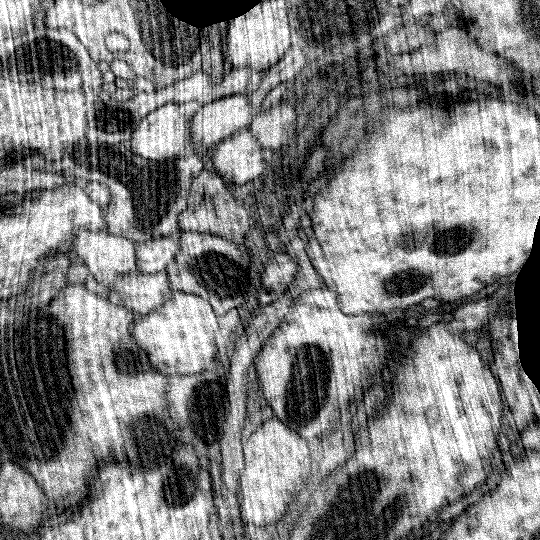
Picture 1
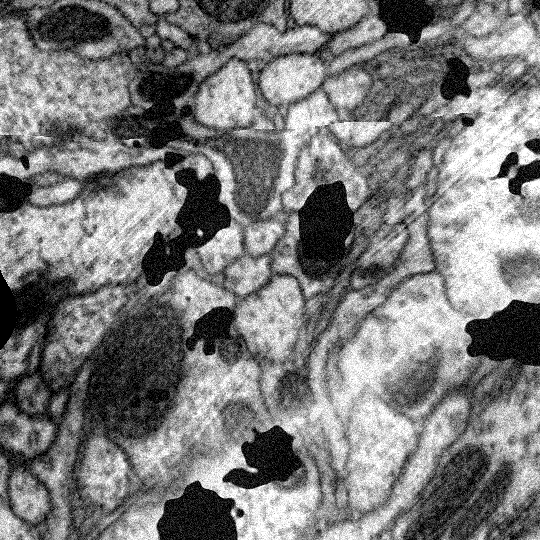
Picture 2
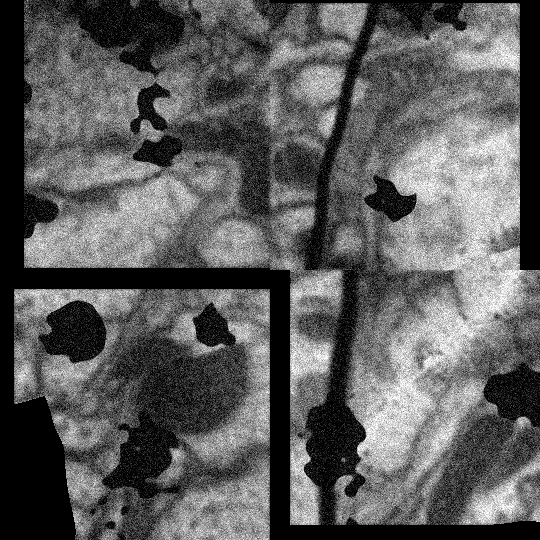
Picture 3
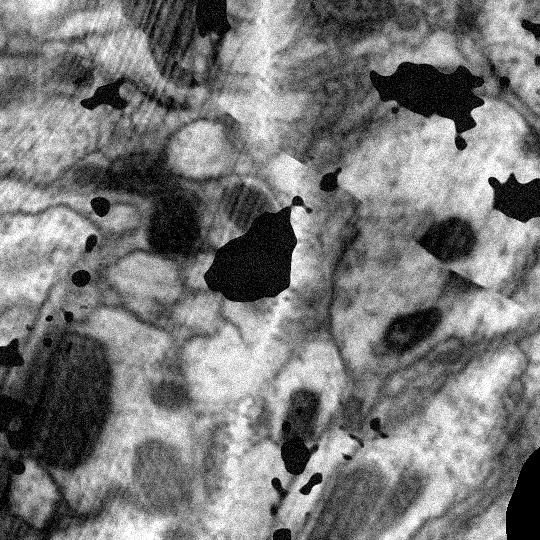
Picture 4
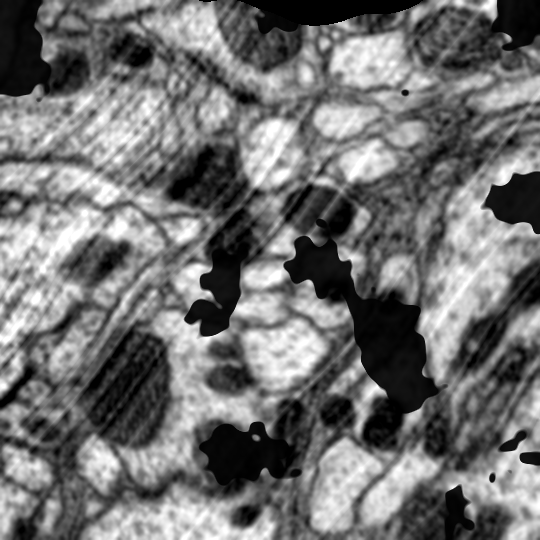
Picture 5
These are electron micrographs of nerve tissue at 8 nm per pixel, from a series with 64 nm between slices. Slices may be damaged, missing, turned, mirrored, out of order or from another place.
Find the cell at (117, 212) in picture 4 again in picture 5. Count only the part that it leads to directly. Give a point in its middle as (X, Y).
(184, 232)

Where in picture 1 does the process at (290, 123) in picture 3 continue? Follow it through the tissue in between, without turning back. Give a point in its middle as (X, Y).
(145, 199)

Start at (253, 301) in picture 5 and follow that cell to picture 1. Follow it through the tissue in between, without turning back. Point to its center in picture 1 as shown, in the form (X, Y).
(137, 293)

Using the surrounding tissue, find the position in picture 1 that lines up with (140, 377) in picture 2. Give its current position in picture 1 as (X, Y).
(32, 395)

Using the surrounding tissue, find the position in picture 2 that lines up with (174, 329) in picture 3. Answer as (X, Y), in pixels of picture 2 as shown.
(177, 291)

